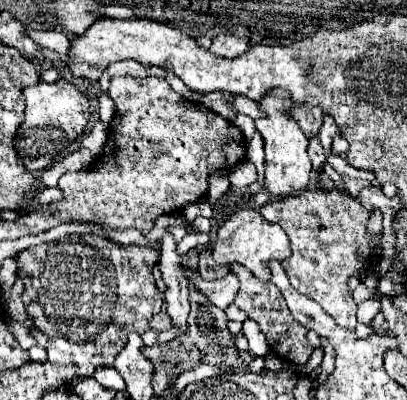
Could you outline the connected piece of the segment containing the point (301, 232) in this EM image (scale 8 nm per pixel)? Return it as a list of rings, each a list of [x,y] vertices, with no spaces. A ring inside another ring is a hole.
[[[317,187],[307,189],[297,197],[291,195],[265,203],[259,213],[267,221],[277,223],[291,241],[293,255],[283,261],[291,285],[299,293],[317,301],[339,327],[353,329],[357,325],[357,305],[347,291],[347,281],[353,273],[369,269],[383,255],[383,233],[375,237],[375,245],[371,245],[371,235],[367,233],[371,213],[349,195],[341,195],[339,191],[321,193]]]

